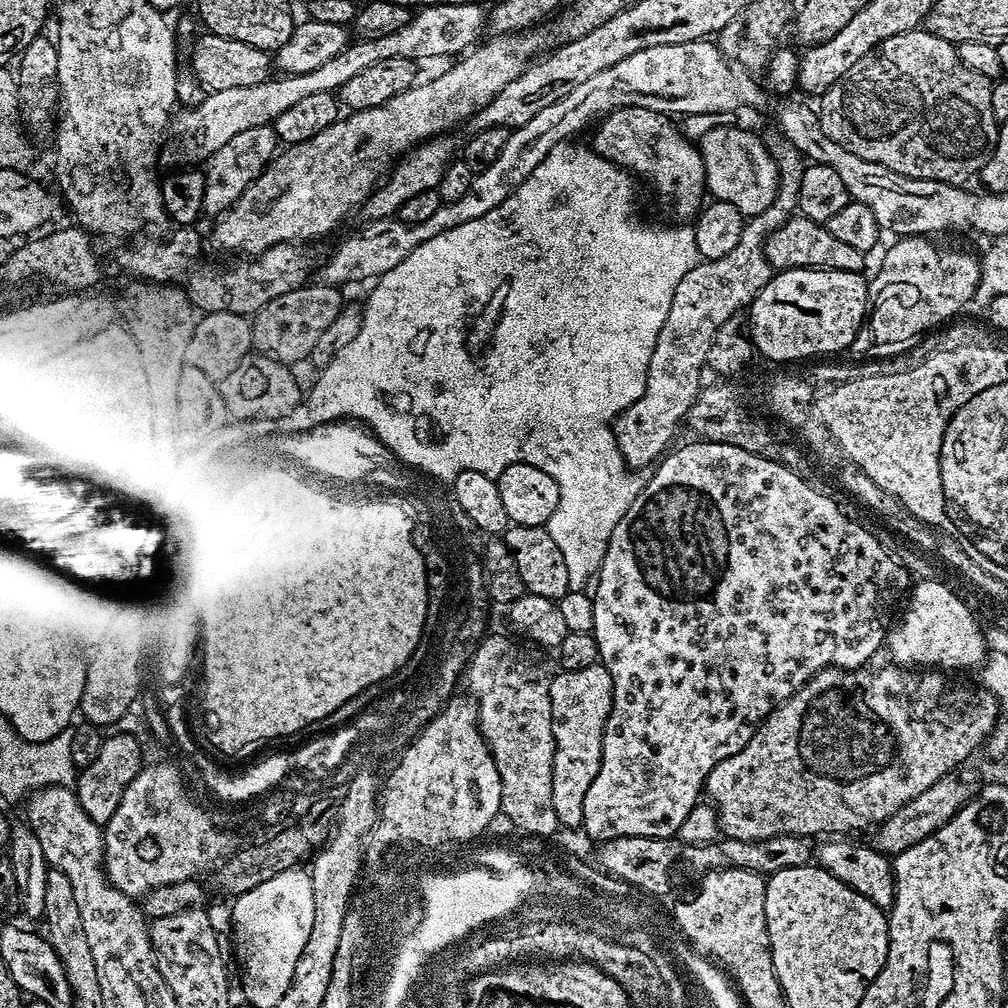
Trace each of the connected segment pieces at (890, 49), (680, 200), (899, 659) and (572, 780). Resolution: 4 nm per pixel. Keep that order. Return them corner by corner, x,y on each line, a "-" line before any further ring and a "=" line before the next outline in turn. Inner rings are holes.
917,30
898,34
894,38
886,38
886,42
881,44
876,51
871,52
862,62
858,62
856,68
850,69
834,87
828,89
819,97
818,111
820,113
820,125
827,136
832,137
834,142
846,146
858,158
866,158
870,162
878,162
890,170
894,170
903,176
909,176
915,180
937,180
947,184
967,185
968,179
975,177
982,169
990,157
994,146
998,142
1000,124
994,118
994,110
990,110
990,94
992,93
993,81
989,77
978,74
970,70
962,62
957,45
951,44
946,38
938,38
933,32
927,30
=
617,108
599,121
600,129
590,144
599,156
605,156
641,181
649,180
658,195
676,200
676,212
680,218
692,218
702,207
700,195
703,197
706,192
704,163
699,147
684,135
677,121
675,124
672,120
675,119
649,108
=
920,580
911,589
912,597
908,600
908,609
904,617
889,631
886,637
886,652
893,656
897,665
908,670
948,670
944,668
979,669
985,662
986,645
984,632
972,612
940,580
=
601,663
586,670
557,671
550,686
550,710
554,730
554,814
566,829
579,829
584,823
584,803
590,782
598,778
602,762
604,727
612,709
612,679

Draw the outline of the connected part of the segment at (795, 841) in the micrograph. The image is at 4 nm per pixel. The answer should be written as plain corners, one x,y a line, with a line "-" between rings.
623,836
613,840
603,841
596,852
595,863
610,876
617,876
632,885
633,889
647,894
653,898
660,895
668,888
668,875
680,856
680,848
684,850
684,860
692,868
697,868
697,873
703,874
717,868
749,868
751,872
771,874
789,868
802,866
809,863
814,856
814,848
802,836
775,836
769,840
730,840
717,839
711,844
684,844
676,838
661,838
658,836

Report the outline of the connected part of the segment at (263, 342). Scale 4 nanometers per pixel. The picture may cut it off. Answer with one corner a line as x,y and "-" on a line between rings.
305,282
274,298
274,302
266,302
266,306
251,317
252,342
257,353
273,356
289,366
295,365
295,360
307,361
311,357
318,338
330,330
334,318
338,318
346,303
339,287
323,282
312,283

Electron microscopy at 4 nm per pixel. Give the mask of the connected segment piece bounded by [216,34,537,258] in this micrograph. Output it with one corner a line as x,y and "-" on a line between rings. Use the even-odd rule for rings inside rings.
532,34
492,36
489,41
489,44
481,43
461,55
453,63
457,63
453,68
438,73
429,84
417,82
382,106
361,112
349,111
329,128
322,130
322,134
314,134
314,138
310,138
307,144
285,147
264,169
262,175
244,191
240,201
217,219
220,220
216,224
217,242
225,244
232,252
244,252
240,254
251,258
279,244
316,240
334,231
351,214
352,208
359,209
376,191
382,178
387,177
399,157
412,151
417,144
451,133
455,124
463,120
464,123
471,121
500,91
510,86
514,78
523,74
537,55
536,40

